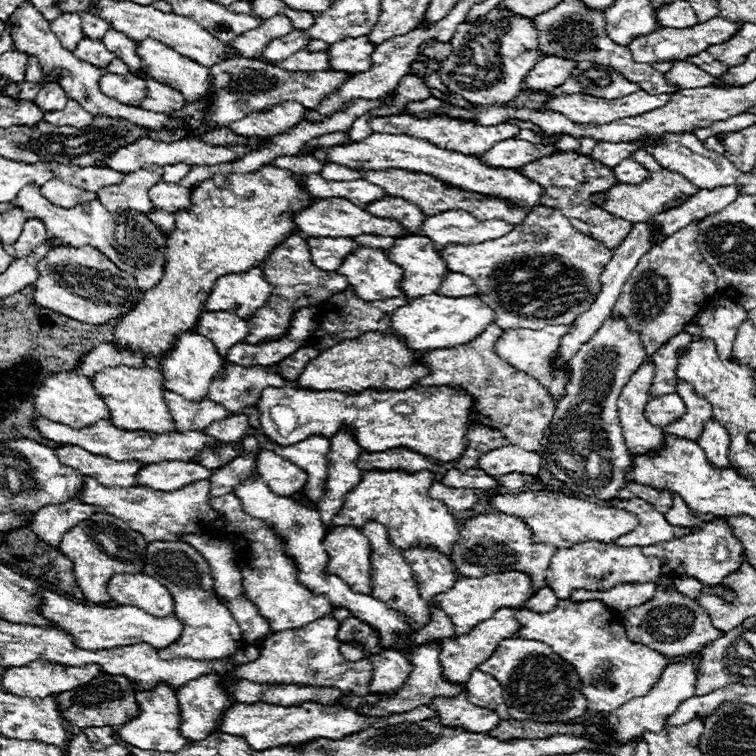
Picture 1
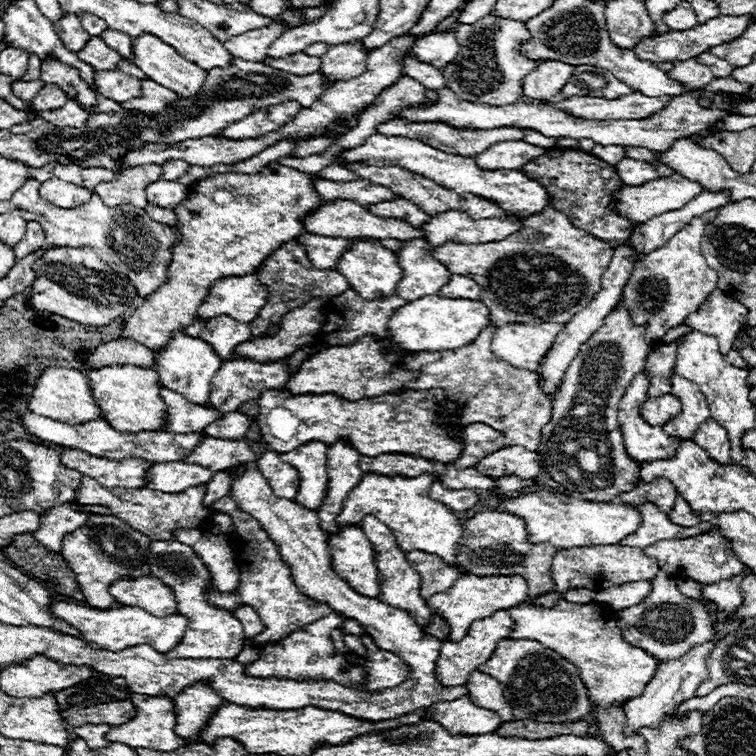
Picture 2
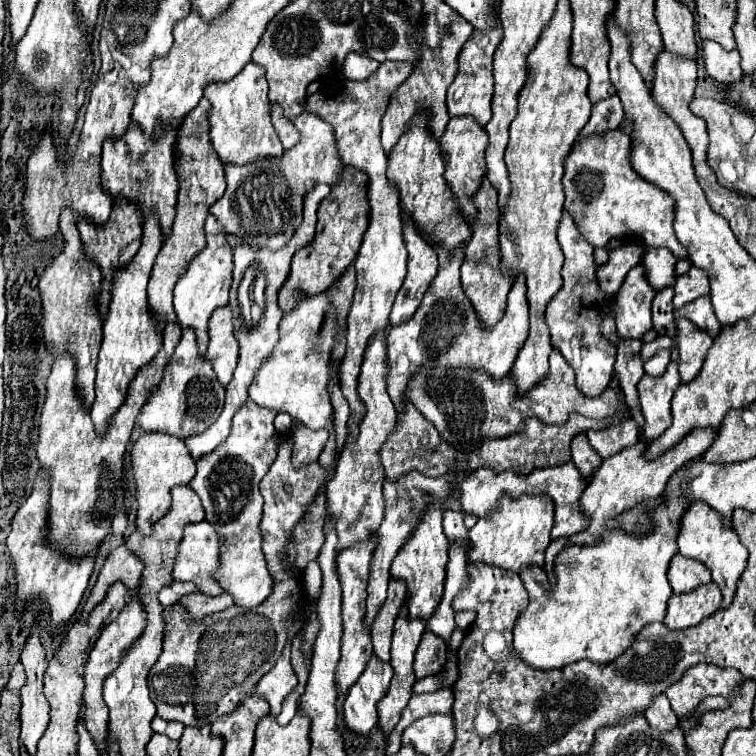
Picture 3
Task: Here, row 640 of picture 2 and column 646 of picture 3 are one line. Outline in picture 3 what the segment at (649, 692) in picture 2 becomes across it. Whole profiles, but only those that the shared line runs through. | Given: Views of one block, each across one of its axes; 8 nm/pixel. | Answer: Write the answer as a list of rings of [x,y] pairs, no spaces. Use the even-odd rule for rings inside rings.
[[[666,694],[654,696],[654,698],[652,698],[652,704],[650,704],[648,710],[644,712],[644,716],[646,716],[646,720],[650,722],[652,728],[658,728],[658,730],[664,730],[664,732],[672,730],[672,728],[678,724],[678,722],[676,722],[678,718],[676,718],[674,710],[670,708],[670,702],[668,702]]]

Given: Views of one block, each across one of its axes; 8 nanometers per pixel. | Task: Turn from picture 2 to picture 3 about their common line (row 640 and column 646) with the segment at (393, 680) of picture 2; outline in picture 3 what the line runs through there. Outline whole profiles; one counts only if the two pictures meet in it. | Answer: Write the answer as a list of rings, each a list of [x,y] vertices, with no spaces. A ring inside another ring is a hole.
[[[658,350],[658,352],[644,364],[644,370],[646,370],[646,374],[650,374],[650,376],[660,376],[660,374],[666,370],[668,362],[670,362],[670,352],[668,352],[668,350]]]

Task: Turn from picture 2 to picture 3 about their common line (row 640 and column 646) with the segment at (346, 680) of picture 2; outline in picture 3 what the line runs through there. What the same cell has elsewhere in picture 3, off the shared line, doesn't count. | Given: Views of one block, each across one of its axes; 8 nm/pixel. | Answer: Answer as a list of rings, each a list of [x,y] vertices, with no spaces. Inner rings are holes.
[[[634,266],[626,276],[622,288],[616,294],[616,324],[618,338],[642,338],[652,326],[652,300],[656,292],[646,282],[646,274],[640,266]]]

